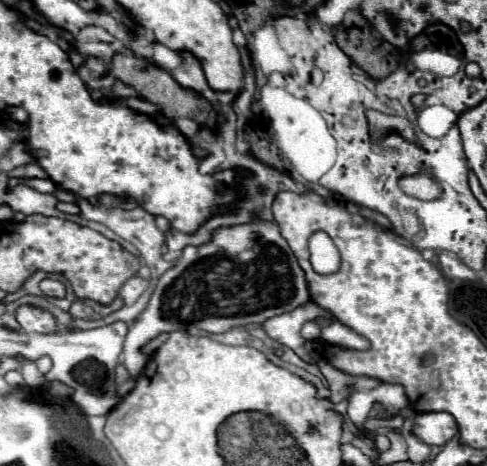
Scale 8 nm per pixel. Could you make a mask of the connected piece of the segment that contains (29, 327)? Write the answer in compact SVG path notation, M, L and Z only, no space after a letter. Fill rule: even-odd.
M20 305L14 315L24 333L54 333L56 329L54 315L34 305Z

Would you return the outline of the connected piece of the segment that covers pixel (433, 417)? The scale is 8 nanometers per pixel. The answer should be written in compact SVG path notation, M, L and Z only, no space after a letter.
M418 413L414 433L428 445L446 445L458 433L458 425L448 413Z

